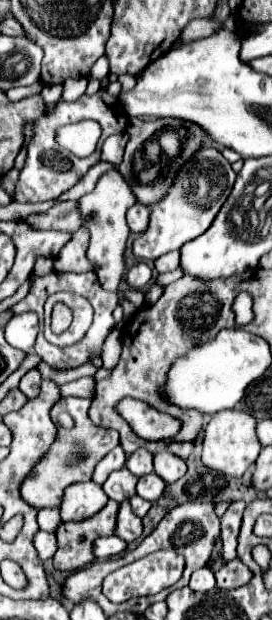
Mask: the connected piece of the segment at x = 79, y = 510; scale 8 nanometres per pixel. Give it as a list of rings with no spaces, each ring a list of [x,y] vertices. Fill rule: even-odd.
[[[75,483],[67,487],[61,503],[61,519],[63,521],[83,521],[97,511],[101,511],[107,503],[107,495],[97,483]]]

